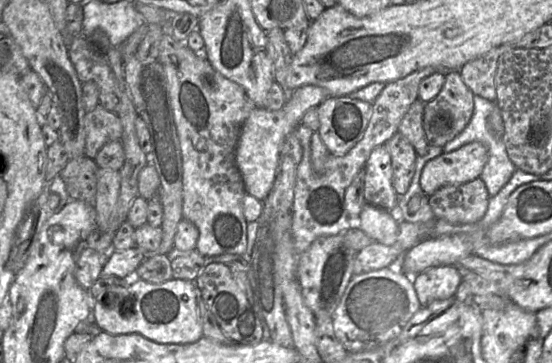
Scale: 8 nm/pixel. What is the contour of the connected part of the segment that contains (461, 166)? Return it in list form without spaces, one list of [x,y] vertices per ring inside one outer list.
[[[467,143],[427,162],[421,173],[420,186],[431,196],[443,186],[472,181],[480,177],[488,158],[484,144]]]

